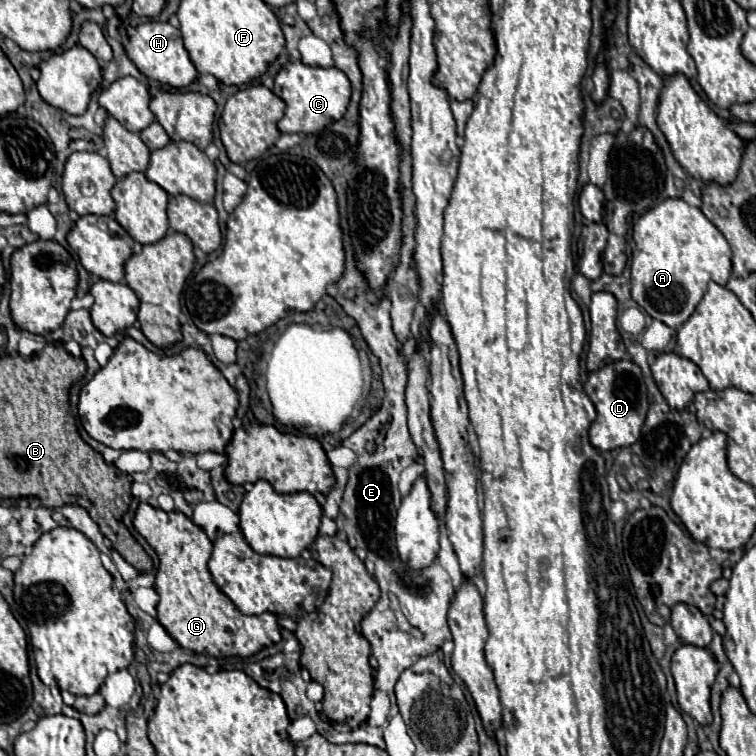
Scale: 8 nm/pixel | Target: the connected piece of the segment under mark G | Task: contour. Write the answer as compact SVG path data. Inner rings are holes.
M140 503L132 523L134 529L150 543L150 547L156 551L160 559L154 583L154 589L160 595L156 619L180 647L190 649L194 653L208 653L214 657L250 657L262 647L274 645L282 639L274 613L244 615L214 585L208 571L212 541L184 513L172 511L170 521L166 511L156 509L148 503Z

